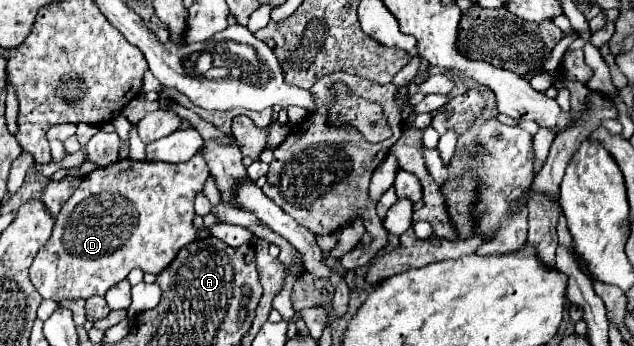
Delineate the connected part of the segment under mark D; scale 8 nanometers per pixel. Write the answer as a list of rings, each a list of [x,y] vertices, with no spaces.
[[[201,153],[177,165],[123,159],[107,167],[97,167],[83,177],[79,189],[67,199],[67,203],[59,211],[47,245],[37,253],[29,269],[31,283],[45,299],[59,301],[105,295],[107,289],[117,281],[123,281],[133,267],[158,275],[175,259],[183,245],[195,241],[201,235],[201,231],[193,225],[193,199],[197,191],[203,191],[207,175],[209,169]]]

